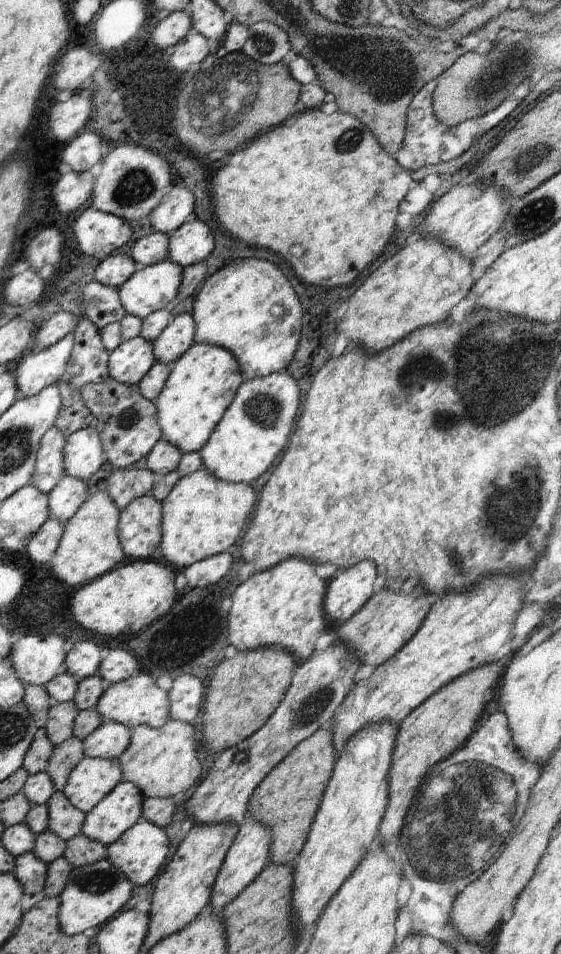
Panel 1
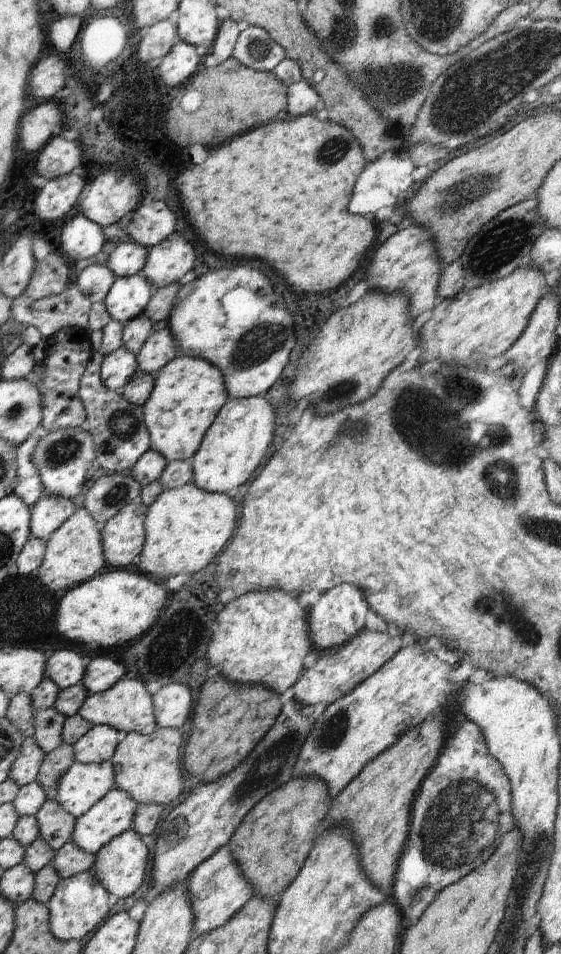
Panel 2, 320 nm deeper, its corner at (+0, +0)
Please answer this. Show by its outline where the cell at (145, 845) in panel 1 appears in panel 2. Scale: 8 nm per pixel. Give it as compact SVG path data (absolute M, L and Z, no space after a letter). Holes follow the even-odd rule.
M133 829L107 842L106 846L103 846L94 856L94 864L88 872L97 878L109 893L116 894L118 898L126 898L130 894L135 894L142 886L150 852L141 836Z

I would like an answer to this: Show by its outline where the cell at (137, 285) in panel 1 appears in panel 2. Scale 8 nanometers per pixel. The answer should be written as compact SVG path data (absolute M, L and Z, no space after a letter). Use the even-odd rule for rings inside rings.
M141 274L118 277L103 302L111 318L124 325L144 312L152 293L149 281Z

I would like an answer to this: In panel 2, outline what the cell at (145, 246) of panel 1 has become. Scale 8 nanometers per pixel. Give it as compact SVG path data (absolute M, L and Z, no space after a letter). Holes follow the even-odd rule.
M121 243L111 252L106 266L118 277L131 277L140 274L145 265L149 248L136 243Z

